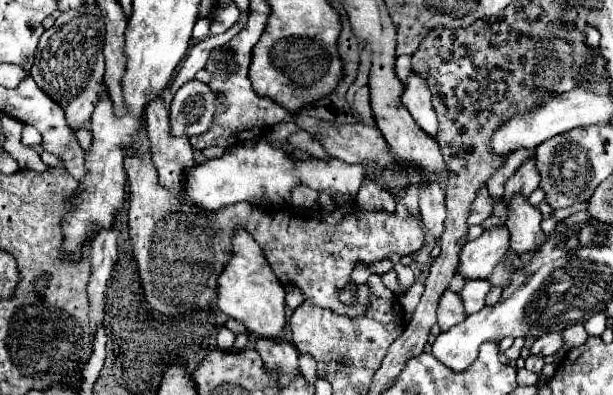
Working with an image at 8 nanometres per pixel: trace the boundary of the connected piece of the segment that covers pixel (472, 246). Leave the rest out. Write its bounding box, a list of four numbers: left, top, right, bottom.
[459,226,509,280]

